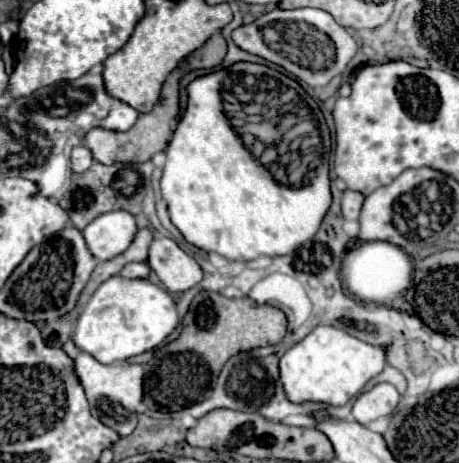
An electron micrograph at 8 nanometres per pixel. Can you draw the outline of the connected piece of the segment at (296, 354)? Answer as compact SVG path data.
M317 325L301 343L291 347L279 363L283 387L293 403L315 401L325 405L345 405L357 397L365 383L377 377L387 361L387 347L369 345L333 325Z

